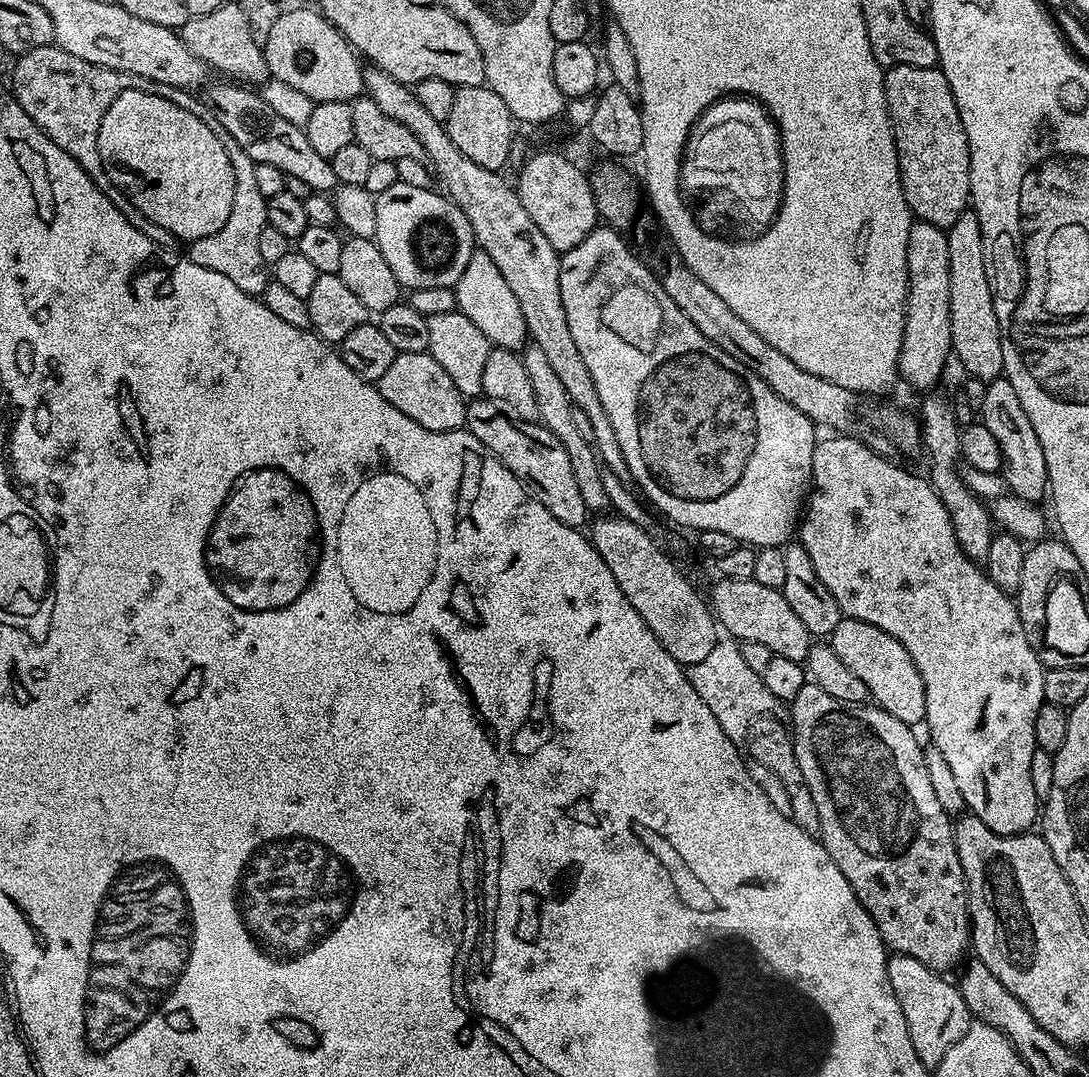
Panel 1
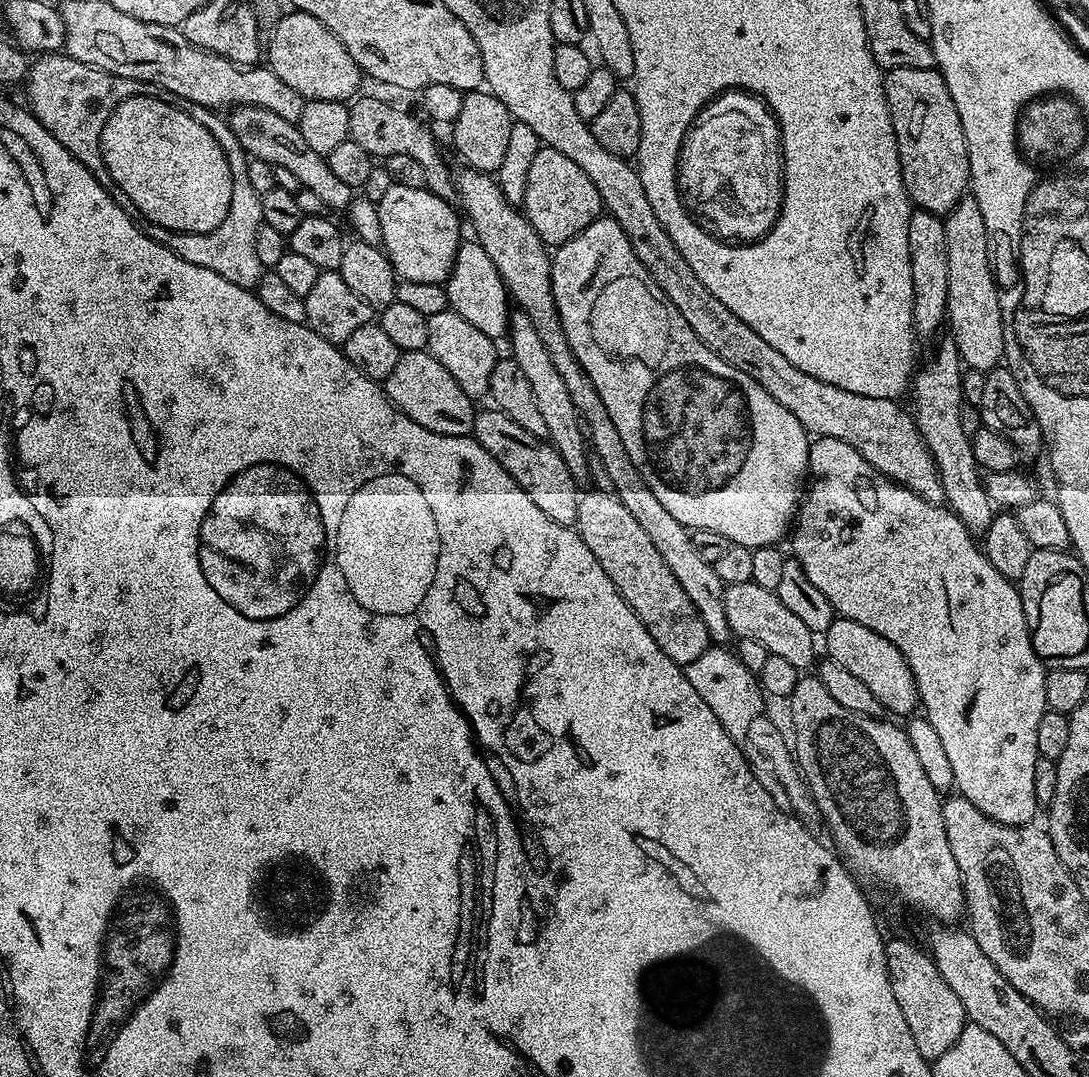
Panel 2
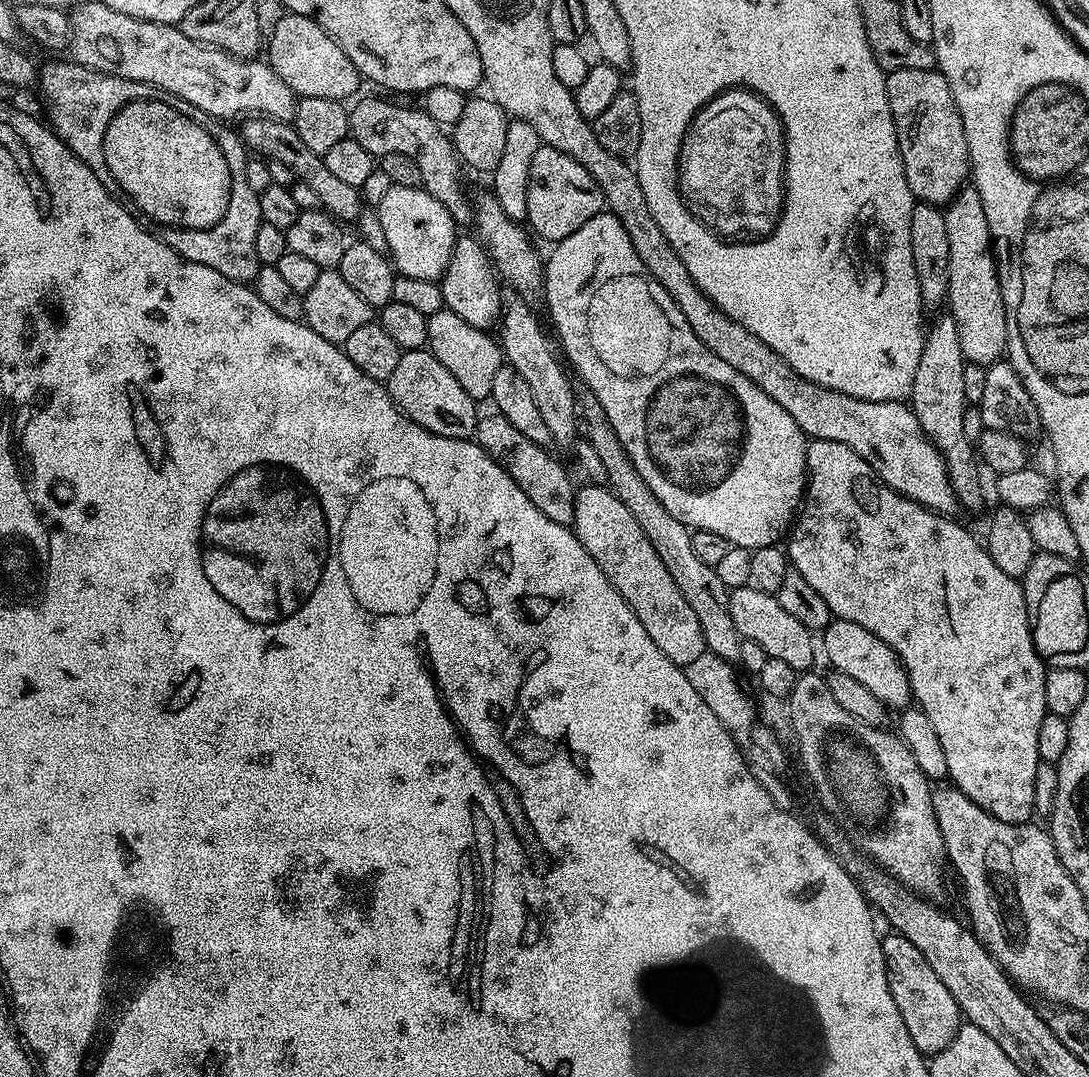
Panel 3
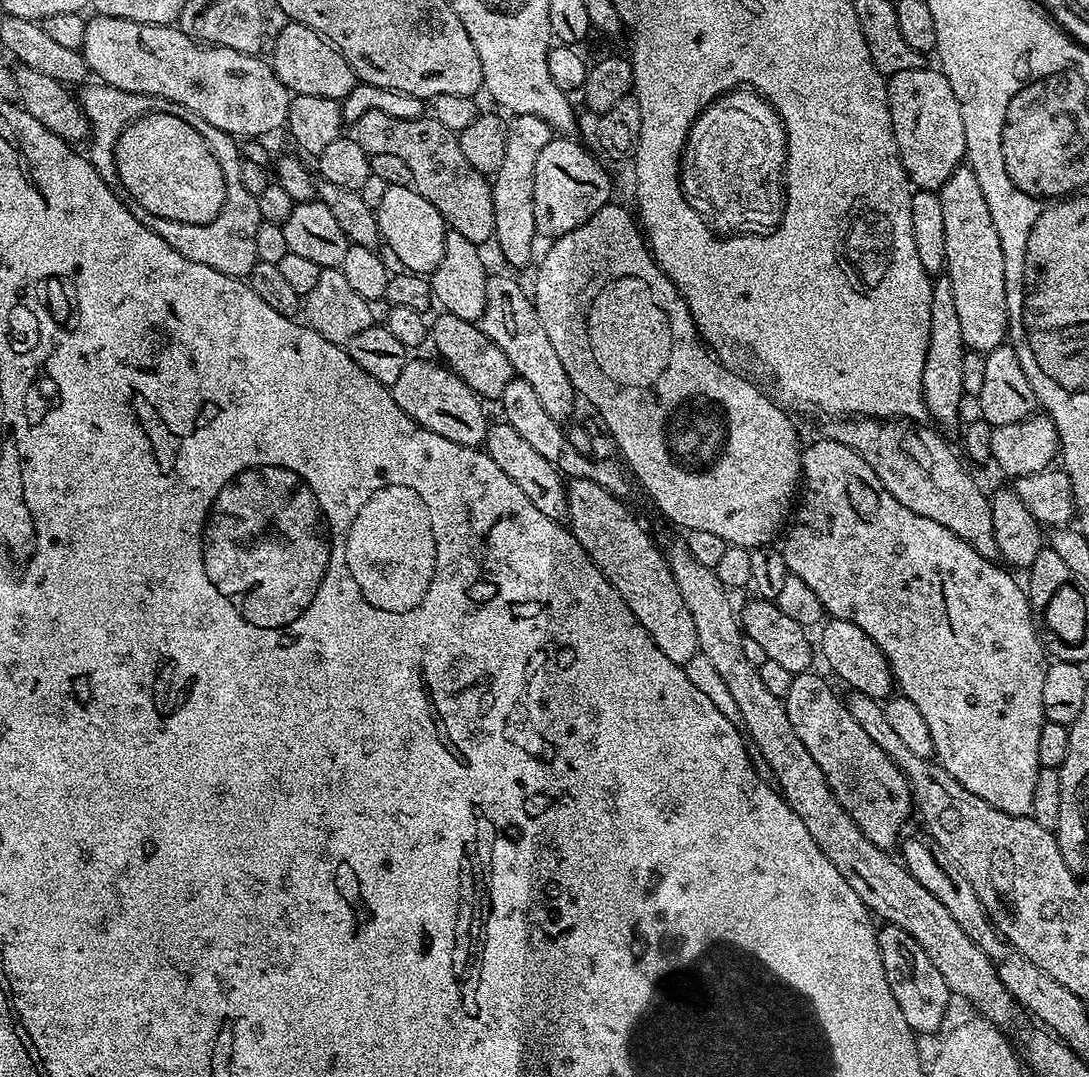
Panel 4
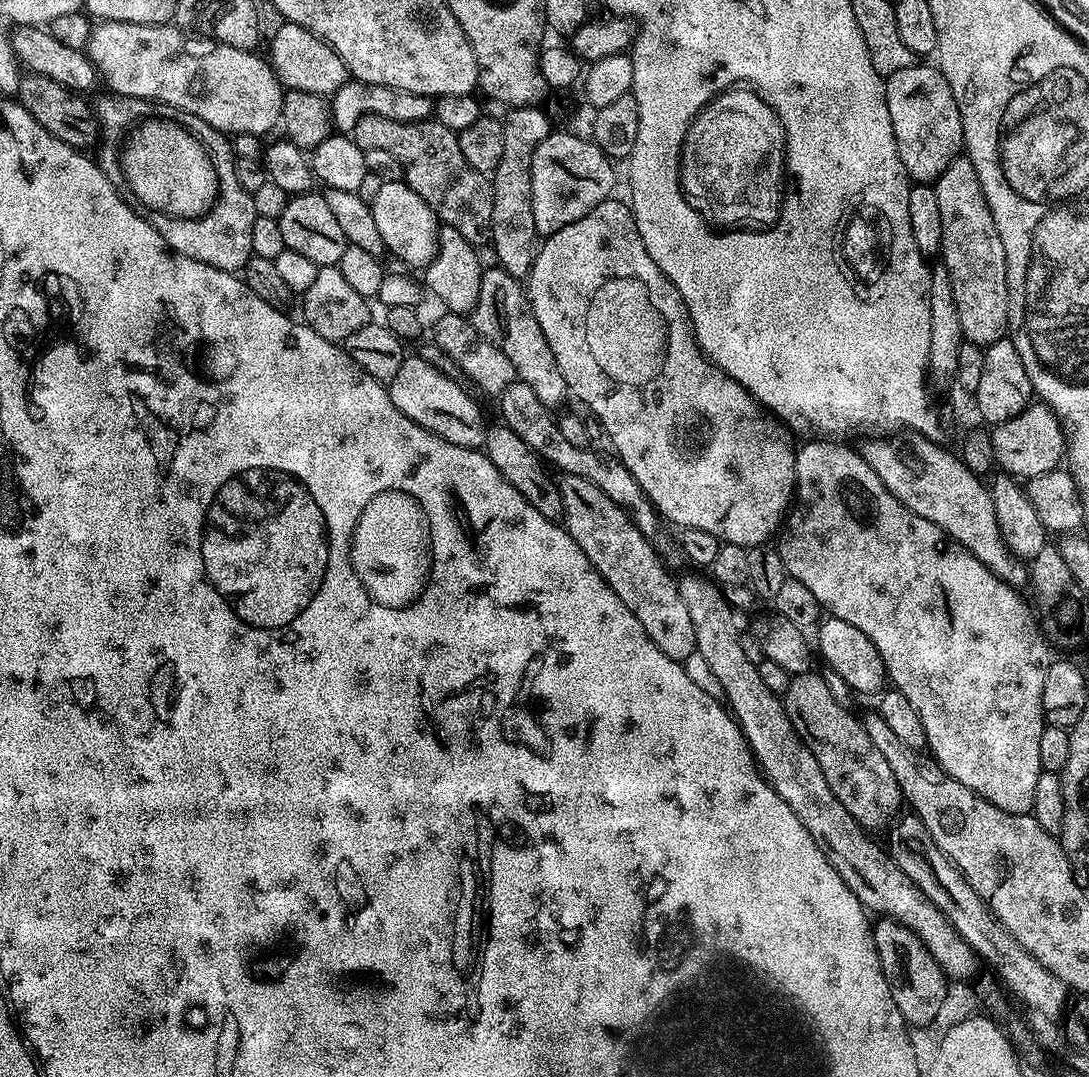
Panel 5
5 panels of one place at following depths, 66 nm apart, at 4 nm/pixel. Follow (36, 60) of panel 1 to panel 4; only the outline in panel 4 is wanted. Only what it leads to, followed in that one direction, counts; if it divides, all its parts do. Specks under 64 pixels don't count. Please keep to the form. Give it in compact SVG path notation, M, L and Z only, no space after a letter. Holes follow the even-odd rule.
M88 82L79 89L78 99L90 129L90 139L86 144L87 158L94 166L94 170L98 170L98 178L106 182L110 194L114 194L114 198L122 201L127 201L129 194L126 186L122 186L122 178L118 178L116 173L116 137L129 122L137 120L146 112L165 112L182 118L186 126L194 126L194 130L202 134L214 158L218 158L218 166L222 166L222 178L226 182L226 198L217 216L205 224L174 222L170 218L158 218L150 214L134 199L127 201L128 209L130 214L134 214L134 218L138 218L138 222L142 222L142 226L146 226L146 230L158 234L158 238L162 238L162 242L178 250L182 258L190 258L190 262L202 262L202 266L210 266L210 270L218 270L218 274L247 278L257 262L254 237L261 219L256 196L250 194L246 186L242 186L242 157L237 137L230 135L226 130L218 130L218 126L206 122L202 114L194 114L194 110L189 110L187 106L170 102L170 98L156 98L150 94L118 90L103 82Z

